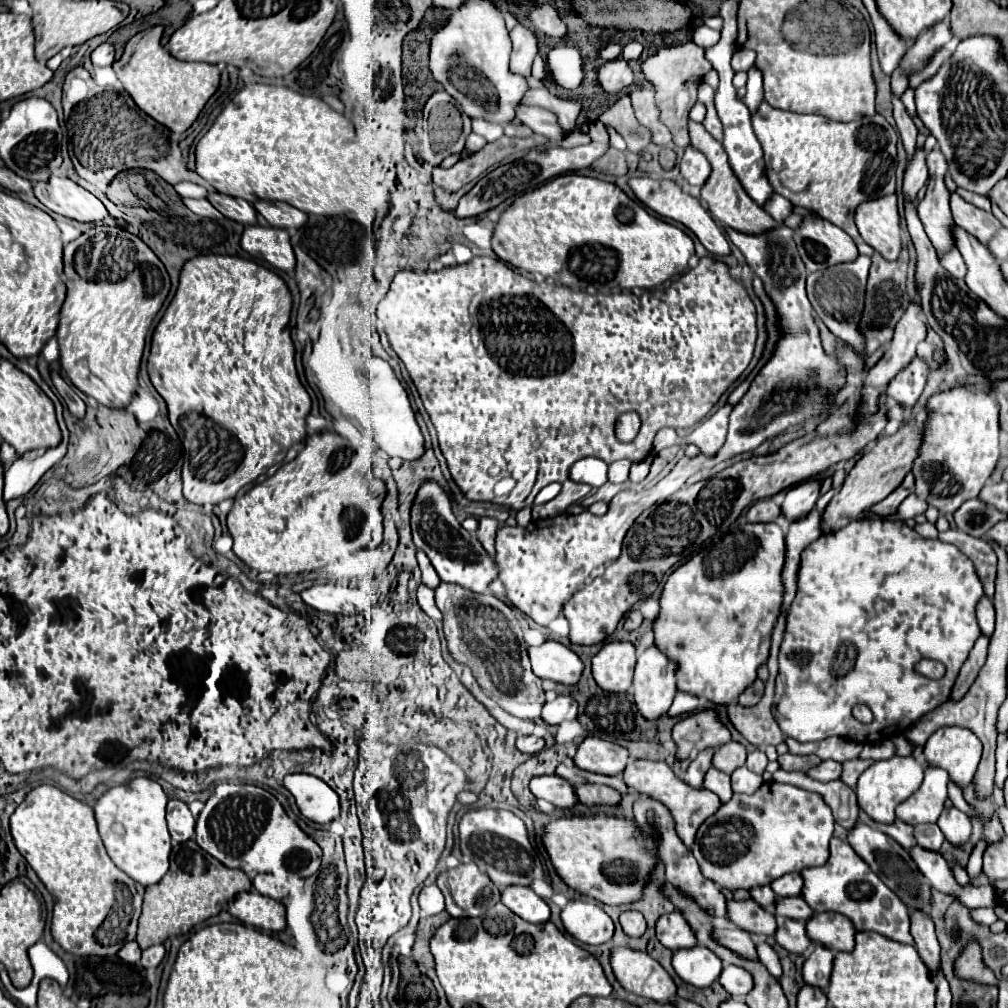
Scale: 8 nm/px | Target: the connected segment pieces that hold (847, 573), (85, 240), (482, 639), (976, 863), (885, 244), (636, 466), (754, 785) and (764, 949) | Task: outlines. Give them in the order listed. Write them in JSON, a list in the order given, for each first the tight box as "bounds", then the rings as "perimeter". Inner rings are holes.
[{"bounds":[774,515,984,743],"perimeter":[[[862,515],[858,519],[854,519],[854,523],[848,523],[846,527],[842,527],[836,533],[828,533],[828,535],[820,535],[814,543],[810,543],[800,557],[800,567],[798,567],[798,577],[796,577],[798,589],[796,589],[796,597],[786,613],[786,629],[784,629],[784,639],[780,645],[780,655],[778,655],[778,677],[776,677],[776,695],[774,695],[774,719],[778,721],[778,727],[782,729],[782,733],[786,737],[792,737],[796,741],[820,741],[826,737],[844,737],[856,743],[876,743],[876,741],[884,741],[884,739],[892,739],[894,735],[902,735],[906,731],[906,727],[910,727],[912,723],[916,723],[922,715],[934,711],[936,707],[940,707],[942,703],[946,703],[946,699],[950,697],[950,689],[954,685],[954,679],[962,667],[962,663],[968,657],[968,651],[972,649],[974,641],[980,635],[980,627],[976,623],[976,603],[978,599],[984,595],[982,591],[982,583],[976,575],[976,569],[972,565],[972,561],[960,553],[954,545],[942,543],[938,539],[922,539],[914,529],[906,527],[904,521],[890,521],[890,519],[878,519],[878,517],[868,517]],[[920,659],[936,659],[940,663],[944,663],[946,667],[946,675],[938,681],[934,679],[926,679],[918,673],[914,673],[914,663],[918,663]],[[856,703],[866,703],[872,713],[874,713],[874,721],[872,723],[860,723],[852,717],[852,707]]]},{"bounds":[56,227,170,409],"perimeter":[[[92,227],[86,233],[82,233],[76,241],[64,245],[64,273],[68,279],[66,281],[68,295],[62,305],[60,325],[56,331],[60,343],[62,369],[68,373],[70,381],[80,391],[98,399],[104,407],[122,409],[130,405],[130,401],[136,395],[146,333],[170,293],[170,277],[162,261],[152,253],[152,249],[146,243],[120,227]],[[86,277],[124,277],[124,279],[108,281]]]},{"bounds":[436,583,544,703],"perimeter":[[[440,583],[436,589],[436,605],[444,615],[444,633],[452,657],[472,669],[484,691],[494,699],[506,697],[520,703],[544,703],[542,679],[530,669],[522,629],[510,605],[490,593],[478,595],[448,583]]]},{"bounds":[966,837,988,875],"perimeter":[[[980,837],[980,841],[974,845],[972,855],[970,855],[970,861],[968,861],[968,865],[966,865],[968,875],[978,875],[978,873],[980,873],[980,869],[982,869],[982,853],[984,853],[986,847],[988,847],[988,843]]]},{"bounds":[854,195,900,261],"perimeter":[[[896,195],[860,203],[854,213],[862,239],[878,251],[886,261],[894,261],[900,253],[900,215]]]},{"bounds":[630,457,652,483],"perimeter":[[[648,457],[642,463],[632,463],[632,467],[630,467],[630,479],[634,479],[634,483],[640,483],[640,481],[646,479],[646,475],[650,471],[650,461],[652,459]]]},{"bounds":[730,765,762,795],"perimeter":[[[746,765],[738,767],[738,771],[734,771],[730,777],[732,777],[734,793],[748,793],[750,795],[762,785],[762,777],[758,777],[758,773],[750,771]]]},{"bounds":[756,943,782,979],"perimeter":[[[758,943],[756,945],[758,947],[758,959],[766,965],[766,969],[778,979],[780,977],[780,973],[782,973],[782,967],[780,967],[780,961],[778,961],[778,955],[776,955],[776,951],[768,945],[768,943]]]}]

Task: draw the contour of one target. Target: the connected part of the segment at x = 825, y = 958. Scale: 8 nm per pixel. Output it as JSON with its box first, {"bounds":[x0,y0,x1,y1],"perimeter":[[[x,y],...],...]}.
{"bounds":[802,945,834,991],"perimeter":[[[816,945],[816,951],[804,961],[804,967],[802,967],[804,983],[824,991],[828,987],[828,981],[830,981],[832,959],[834,959],[834,953],[830,949]]]}

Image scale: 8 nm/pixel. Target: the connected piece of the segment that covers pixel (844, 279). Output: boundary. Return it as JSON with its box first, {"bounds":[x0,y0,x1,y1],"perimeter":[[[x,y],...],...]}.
{"bounds":[806,255,870,351],"perimeter":[[[858,255],[858,259],[854,259],[854,263],[838,263],[834,267],[828,267],[826,271],[808,273],[808,279],[806,279],[808,299],[810,299],[816,315],[824,321],[824,325],[836,337],[850,343],[858,351],[862,351],[864,339],[856,329],[856,323],[860,319],[860,315],[856,311],[864,307],[864,287],[866,287],[868,269],[870,269],[870,257]]]}

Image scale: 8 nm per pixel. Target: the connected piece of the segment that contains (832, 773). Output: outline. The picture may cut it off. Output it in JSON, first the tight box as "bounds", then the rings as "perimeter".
{"bounds":[808,759,842,781],"perimeter":[[[828,759],[828,761],[822,761],[818,767],[812,767],[808,775],[816,781],[832,781],[840,777],[840,771],[842,771],[842,765],[838,761]]]}

